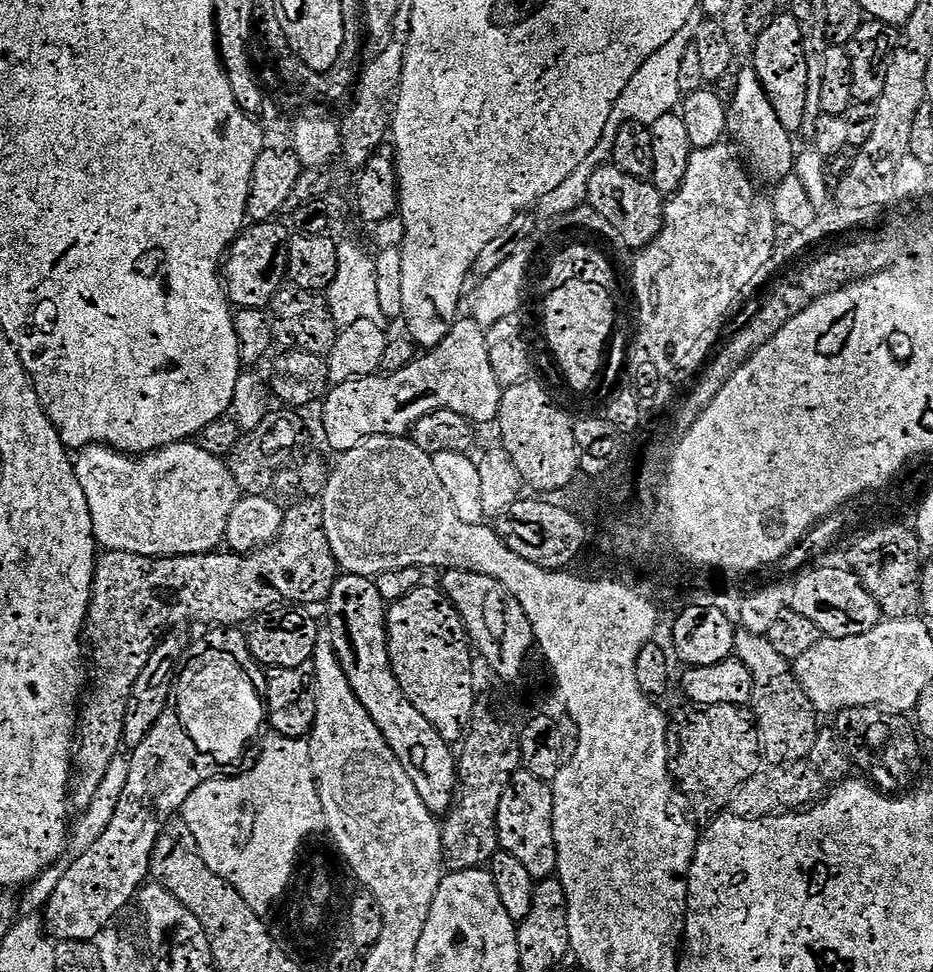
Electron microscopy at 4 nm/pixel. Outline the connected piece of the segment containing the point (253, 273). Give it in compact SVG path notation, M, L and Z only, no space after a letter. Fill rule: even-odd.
M256 222L245 227L232 244L230 255L223 261L222 279L229 297L234 298L237 309L267 309L285 283L288 274L290 232L276 223Z

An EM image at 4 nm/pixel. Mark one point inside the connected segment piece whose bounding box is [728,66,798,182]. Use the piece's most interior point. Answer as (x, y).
(751, 120)

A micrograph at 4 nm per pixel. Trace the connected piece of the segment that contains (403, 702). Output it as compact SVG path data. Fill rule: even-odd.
M340 574L326 603L326 609L333 616L330 639L336 657L340 660L342 670L346 670L346 678L350 678L350 686L358 702L368 708L378 730L382 730L390 750L394 750L396 760L402 762L402 770L410 774L410 782L414 782L422 802L426 802L426 806L434 814L451 812L457 803L460 786L458 756L453 745L440 737L438 730L434 730L434 726L426 722L422 714L418 714L394 674L388 653L386 603L379 593L375 579L371 576Z

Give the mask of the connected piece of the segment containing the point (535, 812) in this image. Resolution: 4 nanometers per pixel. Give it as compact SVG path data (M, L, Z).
M505 796L499 802L498 818L501 851L510 853L539 882L551 879L556 872L557 848L553 830L553 796Z

